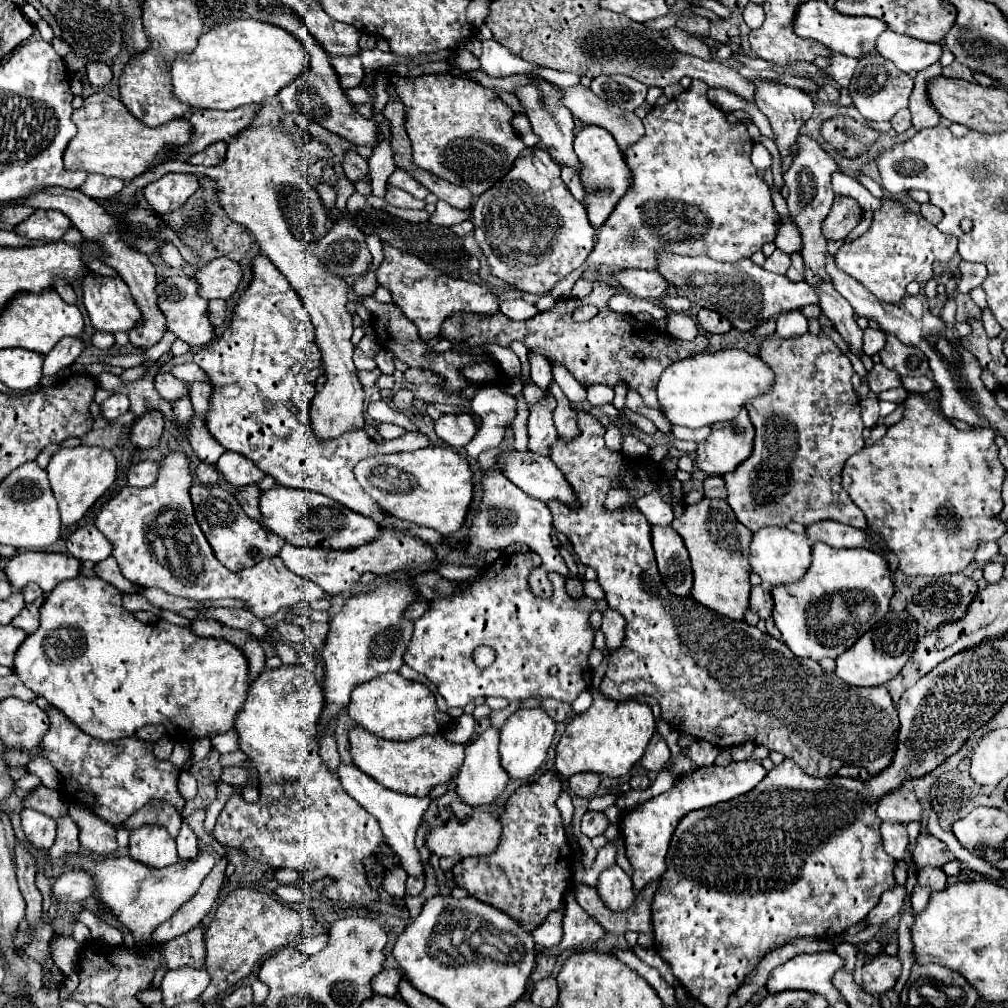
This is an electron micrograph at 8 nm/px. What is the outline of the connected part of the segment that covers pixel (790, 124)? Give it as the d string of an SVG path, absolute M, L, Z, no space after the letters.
M753 79L757 93L755 103L771 121L777 147L787 149L799 135L799 129L813 115L813 99L807 91L787 85L769 85L769 81Z

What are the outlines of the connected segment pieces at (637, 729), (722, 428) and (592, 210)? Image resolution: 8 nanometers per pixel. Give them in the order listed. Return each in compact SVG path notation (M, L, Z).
M593 691L593 705L585 713L575 715L567 723L567 729L565 729L565 733L561 735L561 739L555 747L555 751L557 751L557 757L555 757L557 773L563 779L569 779L571 775L583 773L583 771L609 775L609 777L623 777L643 757L643 751L645 751L645 747L647 747L653 733L655 733L655 717L653 717L649 705L635 703L635 701L619 703L619 701L611 701L611 699L603 697L599 691Z
M743 407L735 419L711 425L711 435L697 445L695 467L705 475L731 473L749 459L753 439L755 429Z
M587 125L575 135L573 149L575 149L575 155L579 157L579 161L583 163L581 183L587 191L587 195L591 197L591 199L585 199L583 203L587 207L587 213L589 213L593 227L599 229L605 223L605 219L609 217L609 213L613 211L613 207L617 205L617 201L629 189L629 167L619 151L613 135L601 127L595 127L595 125Z

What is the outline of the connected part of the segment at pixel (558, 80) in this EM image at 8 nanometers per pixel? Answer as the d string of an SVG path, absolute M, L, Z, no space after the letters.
M533 65L533 71L541 73L542 77L545 77L551 83L554 83L560 87L574 86L580 83L581 78L575 73L559 72L552 69L541 69L541 67L535 67Z

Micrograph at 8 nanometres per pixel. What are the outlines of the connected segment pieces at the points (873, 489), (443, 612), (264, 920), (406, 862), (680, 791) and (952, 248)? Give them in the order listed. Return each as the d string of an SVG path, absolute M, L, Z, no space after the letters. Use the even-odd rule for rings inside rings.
M921 395L907 399L903 419L891 425L879 443L855 453L843 467L843 489L865 513L869 527L881 533L889 549L899 557L899 569L905 575L939 577L961 573L973 561L979 543L997 541L1005 533L997 519L1003 509L1003 479L1005 469L999 463L995 431L987 427L959 431L941 413L933 411Z
M533 551L525 555L503 555L489 567L487 575L477 579L455 597L441 597L431 601L431 607L425 611L425 615L415 621L415 631L403 655L403 661L417 673L425 675L429 683L437 687L447 707L465 707L473 699L489 695L505 697L509 701L523 701L531 695L539 695L573 703L575 697L591 685L591 667L587 657L593 649L595 637L595 633L589 629L589 615L595 611L595 601L589 597L583 597L579 601L571 599L565 591L565 577L553 571L549 571L549 581L555 589L553 597L535 597L529 587L529 575L537 567L541 567L541 557ZM479 645L495 649L497 657L493 661L493 667L479 669L473 663L471 653Z
M255 889L231 891L215 911L213 921L205 931L205 949L207 949L205 969L211 977L211 983L199 997L199 1003L213 1001L217 995L237 987L253 971L253 965L259 961L259 957L275 949L287 947L299 937L299 933L301 933L301 915L289 905L279 903L277 899Z
M353 763L349 765L339 765L337 769L337 775L339 775L339 781L343 785L343 789L367 811L371 813L379 825L381 825L381 831L383 831L383 839L385 843L399 855L401 859L401 865L403 869L413 875L413 877L419 877L423 875L423 867L419 863L419 851L415 849L415 833L419 829L419 821L423 817L423 813L427 811L429 803L431 803L431 795L427 797L411 797L411 795L403 795L403 793L395 793L395 791L389 791L385 789L383 785L379 785L377 781L373 781L369 775L365 775L363 771L359 771Z
M733 761L727 767L717 767L717 765L699 767L691 775L679 777L677 783L669 791L645 801L645 803L637 805L635 809L631 809L629 813L625 813L621 819L621 835L625 841L625 855L635 869L633 871L635 889L641 891L647 883L659 879L665 873L665 869L667 869L665 855L669 849L669 839L673 835L675 825L679 823L679 819L683 815L687 815L689 811L695 811L695 809L717 805L721 801L735 799L747 791L751 791L753 787L757 787L765 775L767 775L767 771L757 761Z
M883 197L883 207L875 211L873 217L871 227L859 239L845 243L835 253L835 263L839 271L857 279L881 301L899 303L911 281L925 285L933 277L931 265L935 261L949 261L957 251L957 239L953 239L953 235L941 233L919 213L909 213L895 201Z

